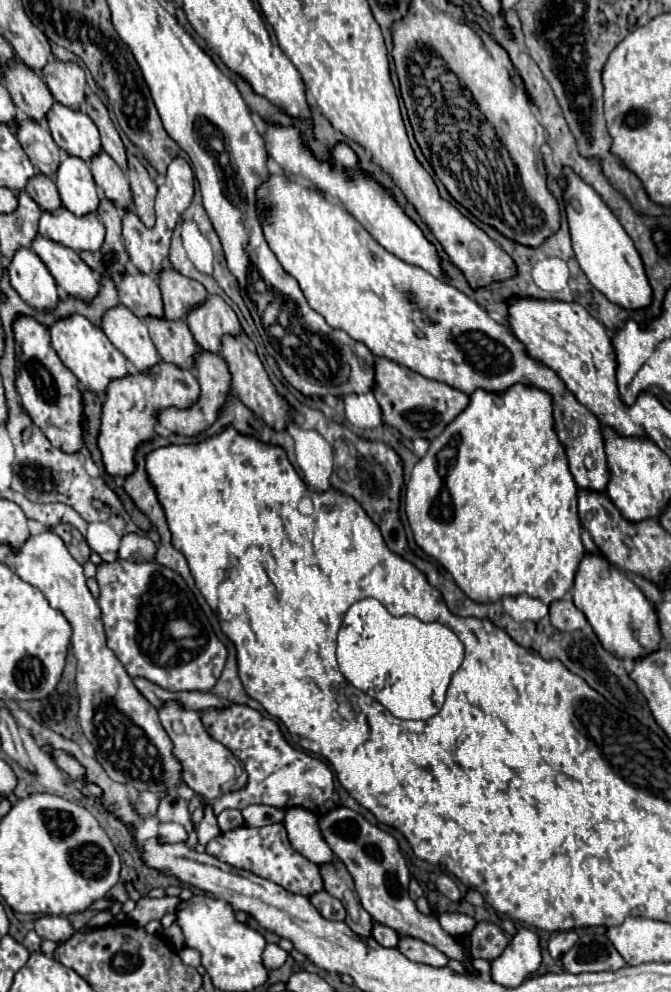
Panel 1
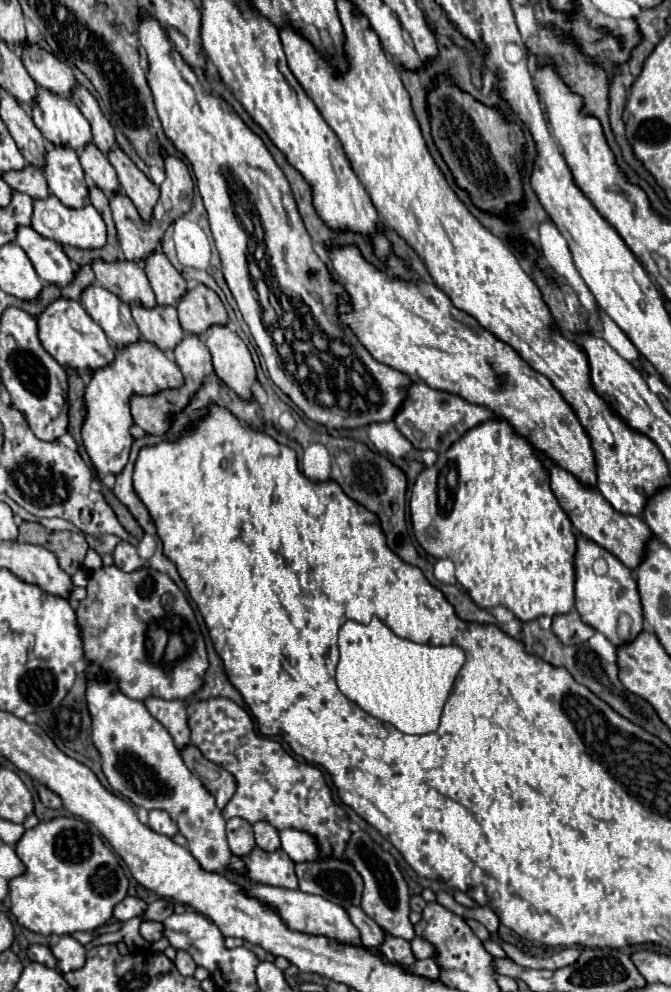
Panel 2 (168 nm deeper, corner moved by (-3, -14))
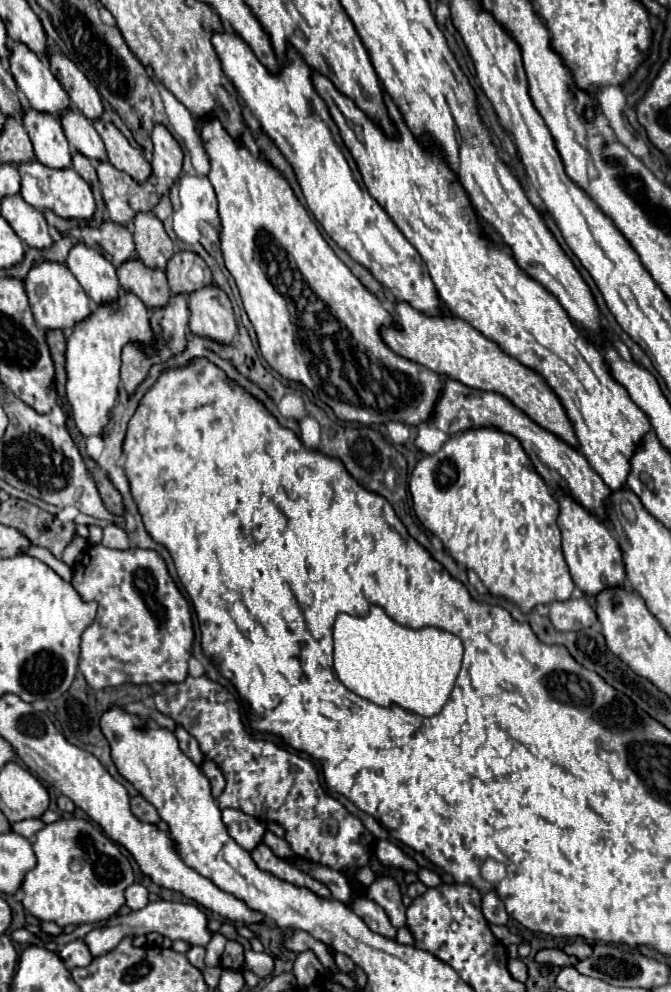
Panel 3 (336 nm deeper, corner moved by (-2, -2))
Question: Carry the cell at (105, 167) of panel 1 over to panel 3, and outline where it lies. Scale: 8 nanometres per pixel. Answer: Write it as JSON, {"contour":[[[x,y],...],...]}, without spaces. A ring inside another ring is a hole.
{"contour":[[[68,108],[68,112],[64,112],[64,116],[60,116],[60,122],[62,122],[62,130],[68,138],[70,148],[78,150],[86,158],[106,160],[104,142],[100,140],[92,122],[84,114],[80,114],[74,108]]]}

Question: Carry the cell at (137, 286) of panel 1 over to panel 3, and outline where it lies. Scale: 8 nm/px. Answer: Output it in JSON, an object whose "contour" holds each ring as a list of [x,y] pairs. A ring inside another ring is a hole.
{"contour":[[[104,220],[98,228],[82,226],[80,232],[82,232],[82,240],[88,246],[102,252],[104,258],[108,262],[112,262],[114,266],[120,266],[122,262],[136,258],[132,232],[122,224],[116,224],[112,220]]]}

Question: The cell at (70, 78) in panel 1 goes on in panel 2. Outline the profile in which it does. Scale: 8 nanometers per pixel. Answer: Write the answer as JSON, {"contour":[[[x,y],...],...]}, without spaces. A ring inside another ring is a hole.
{"contour":[[[27,46],[25,50],[21,50],[21,60],[27,72],[31,74],[31,78],[41,88],[47,88],[57,96],[65,96],[65,98],[71,96],[77,80],[67,64],[59,62],[55,56],[41,50],[39,46]]]}

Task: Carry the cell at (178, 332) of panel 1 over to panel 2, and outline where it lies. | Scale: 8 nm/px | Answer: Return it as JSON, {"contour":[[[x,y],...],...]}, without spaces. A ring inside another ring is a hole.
{"contour":[[[133,306],[131,312],[139,326],[143,340],[149,340],[149,344],[157,344],[157,348],[161,348],[163,352],[173,352],[173,348],[181,344],[181,336],[185,336],[185,332],[179,324],[177,308]]]}

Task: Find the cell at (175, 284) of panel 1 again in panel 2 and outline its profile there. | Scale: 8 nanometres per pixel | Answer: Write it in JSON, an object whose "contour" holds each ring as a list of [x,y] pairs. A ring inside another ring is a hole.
{"contour":[[[155,252],[145,260],[145,274],[157,296],[157,304],[175,306],[177,300],[189,290],[183,276],[171,266],[163,252]]]}

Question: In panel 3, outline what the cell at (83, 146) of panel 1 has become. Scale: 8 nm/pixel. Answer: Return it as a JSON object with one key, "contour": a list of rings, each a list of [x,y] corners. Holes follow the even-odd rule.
{"contour":[[[8,42],[8,50],[10,72],[30,106],[42,112],[50,112],[54,116],[66,112],[70,108],[70,98],[50,72],[48,62],[20,42]]]}

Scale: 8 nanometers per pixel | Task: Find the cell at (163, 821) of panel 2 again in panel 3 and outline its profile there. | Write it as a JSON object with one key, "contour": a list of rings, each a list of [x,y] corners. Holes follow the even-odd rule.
{"contour":[[[140,794],[130,800],[130,806],[132,806],[132,814],[134,814],[140,822],[152,822],[152,824],[154,824],[154,822],[160,820],[156,808],[154,808],[148,800],[144,800]]]}

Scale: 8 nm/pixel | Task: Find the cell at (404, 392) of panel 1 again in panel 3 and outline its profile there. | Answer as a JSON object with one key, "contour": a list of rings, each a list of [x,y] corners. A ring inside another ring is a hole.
{"contour":[[[450,378],[450,380],[446,380],[442,396],[440,396],[438,404],[436,404],[436,410],[434,410],[434,416],[432,416],[432,424],[436,428],[440,428],[442,432],[446,432],[448,436],[464,432],[464,430],[472,430],[472,428],[486,428],[486,426],[516,436],[520,440],[524,452],[532,460],[536,472],[542,476],[542,480],[546,484],[550,484],[552,488],[564,488],[564,490],[568,490],[576,498],[576,502],[580,502],[586,510],[590,510],[598,518],[606,520],[604,502],[606,502],[606,498],[608,498],[608,494],[612,490],[592,470],[592,466],[582,456],[582,452],[576,450],[574,446],[566,444],[556,434],[552,434],[552,432],[544,430],[542,426],[538,426],[534,420],[530,420],[522,410],[518,410],[502,394],[476,390],[476,388],[464,386],[462,382]]]}

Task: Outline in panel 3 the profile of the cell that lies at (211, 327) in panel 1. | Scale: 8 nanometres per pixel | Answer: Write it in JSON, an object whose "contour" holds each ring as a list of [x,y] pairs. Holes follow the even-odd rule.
{"contour":[[[176,252],[168,260],[166,276],[174,294],[200,290],[212,284],[212,272],[196,252]]]}

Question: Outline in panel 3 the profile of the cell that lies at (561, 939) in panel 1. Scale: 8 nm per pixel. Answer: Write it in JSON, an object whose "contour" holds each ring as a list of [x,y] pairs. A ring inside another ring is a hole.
{"contour":[[[574,942],[574,944],[568,944],[568,946],[564,948],[564,952],[566,952],[566,954],[574,954],[574,956],[578,956],[580,960],[586,960],[586,958],[592,954],[592,946],[586,944],[586,942]]]}

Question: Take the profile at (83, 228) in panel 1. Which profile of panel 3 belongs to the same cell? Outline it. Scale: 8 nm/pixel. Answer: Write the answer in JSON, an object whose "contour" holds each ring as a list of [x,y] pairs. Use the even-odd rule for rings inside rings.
{"contour":[[[38,160],[32,162],[24,162],[18,164],[18,172],[20,172],[20,194],[22,198],[32,204],[36,210],[44,212],[54,210],[58,216],[62,218],[78,218],[78,220],[88,220],[94,214],[94,196],[92,190],[88,186],[88,182],[74,170],[74,168],[48,168],[44,164],[40,164]]]}

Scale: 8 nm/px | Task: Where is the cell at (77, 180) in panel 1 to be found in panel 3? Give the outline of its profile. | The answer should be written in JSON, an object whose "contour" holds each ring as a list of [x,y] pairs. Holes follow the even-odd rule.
{"contour":[[[28,108],[20,118],[32,140],[34,156],[38,162],[50,168],[68,168],[72,164],[72,152],[56,116]]]}

